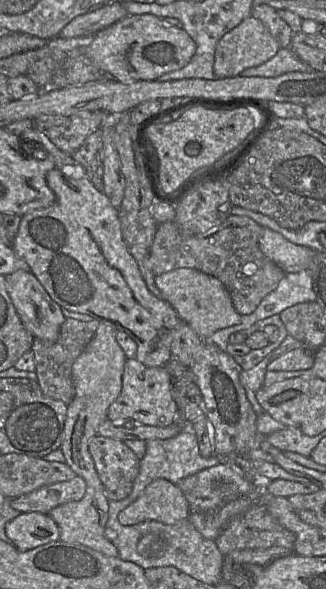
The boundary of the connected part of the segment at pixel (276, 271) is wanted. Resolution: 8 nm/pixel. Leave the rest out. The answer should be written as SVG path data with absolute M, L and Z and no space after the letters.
M230 215L221 225L199 236L183 235L174 221L159 224L149 255L150 269L156 277L179 268L196 269L216 277L230 294L235 310L241 316L249 315L256 310L265 296L277 288L286 274L259 248L258 241L262 228L249 217L238 215Z

